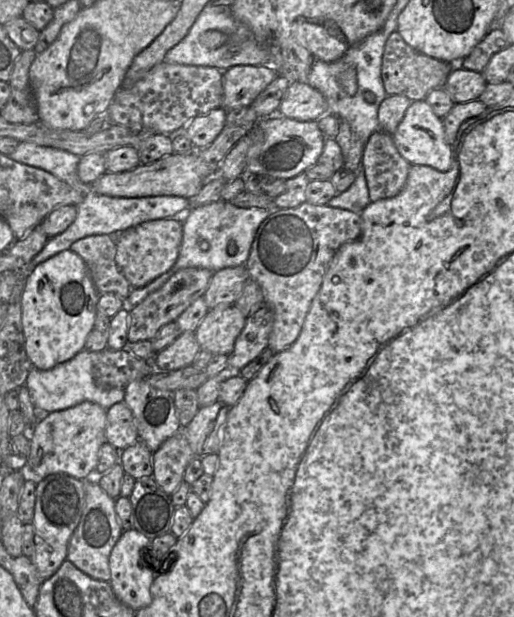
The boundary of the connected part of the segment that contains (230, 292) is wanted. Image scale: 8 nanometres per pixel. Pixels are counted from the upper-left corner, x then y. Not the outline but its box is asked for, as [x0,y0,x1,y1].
[203,265,250,309]

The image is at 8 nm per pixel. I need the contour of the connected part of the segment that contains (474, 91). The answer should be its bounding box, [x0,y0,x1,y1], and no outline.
[443,65,487,104]

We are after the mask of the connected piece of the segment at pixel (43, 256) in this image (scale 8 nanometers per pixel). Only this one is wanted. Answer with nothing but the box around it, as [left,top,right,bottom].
[13,191,188,277]

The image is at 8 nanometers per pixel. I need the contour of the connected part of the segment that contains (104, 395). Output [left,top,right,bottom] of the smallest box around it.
[26,350,125,413]

